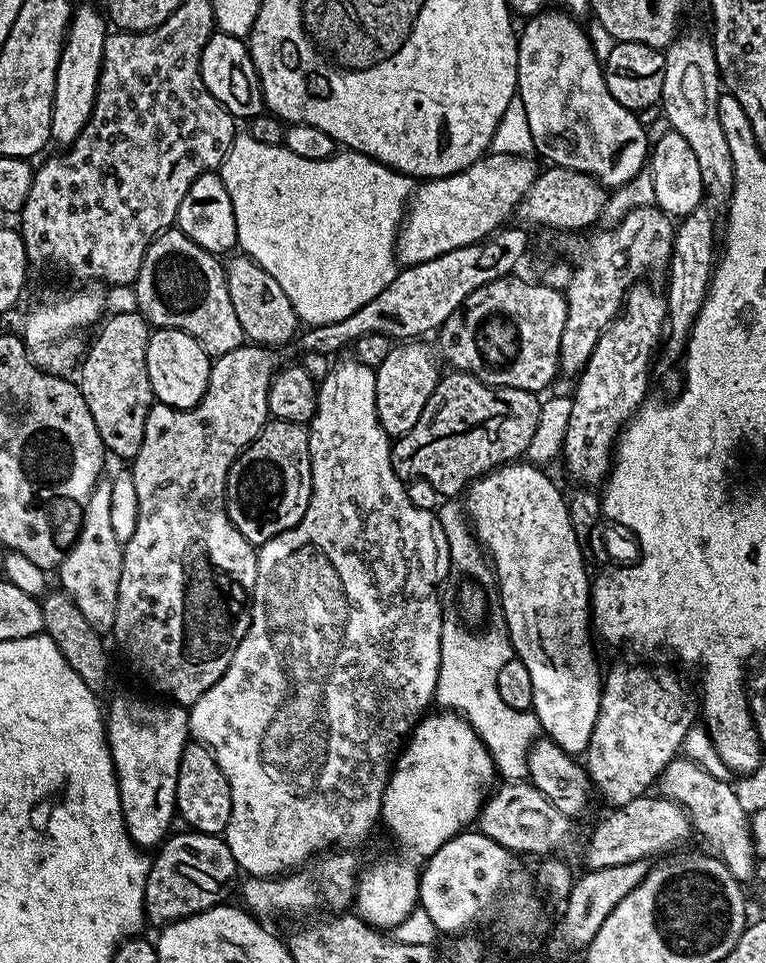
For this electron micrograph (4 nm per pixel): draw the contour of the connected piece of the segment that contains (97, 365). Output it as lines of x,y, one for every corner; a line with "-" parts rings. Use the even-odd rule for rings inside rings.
131,311
120,312
112,317
109,315
99,325
100,333
93,344
87,345
78,368
80,393
82,398
86,398
86,406
90,406
90,414
94,414
94,426
98,426
105,449
111,455
113,452
121,456
124,462
132,461
138,450
142,450
146,418
154,403
146,370
150,325
139,311

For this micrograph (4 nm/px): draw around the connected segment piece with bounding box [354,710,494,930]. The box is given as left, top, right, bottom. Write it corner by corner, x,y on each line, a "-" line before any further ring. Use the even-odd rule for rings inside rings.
440,710
437,713
437,716
425,715
412,729
411,736
393,763
388,785
384,787
380,799
379,823
382,828
384,824
385,830
392,835
393,842
397,844
396,853
374,861
365,872
363,869
359,873
356,882
355,911
365,924
377,930
394,930
418,907
422,869
428,857
435,854
450,838
465,831
471,825
468,824
471,820
473,823
479,817
480,805
486,799
484,787
494,777
492,755
480,740
480,735
468,725
468,721
451,710

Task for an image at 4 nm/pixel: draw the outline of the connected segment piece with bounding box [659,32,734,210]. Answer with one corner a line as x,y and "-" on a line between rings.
692,32
689,36
677,35
664,52
665,77
659,103
664,106
662,116
673,132
686,138
694,158
698,158
698,170
702,170
702,186
707,203
713,209
723,209
732,199
734,166
730,146
718,114
718,102
722,95
722,81
711,39

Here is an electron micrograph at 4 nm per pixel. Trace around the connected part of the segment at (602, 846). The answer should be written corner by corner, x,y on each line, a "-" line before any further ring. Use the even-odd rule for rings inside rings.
652,794
639,796
634,802
611,809
605,820
596,824
596,829
588,836
588,849
584,860
589,869
606,866
622,866
626,862
648,860
655,852
676,844
687,832
690,832
690,821
687,812
670,800
657,798

